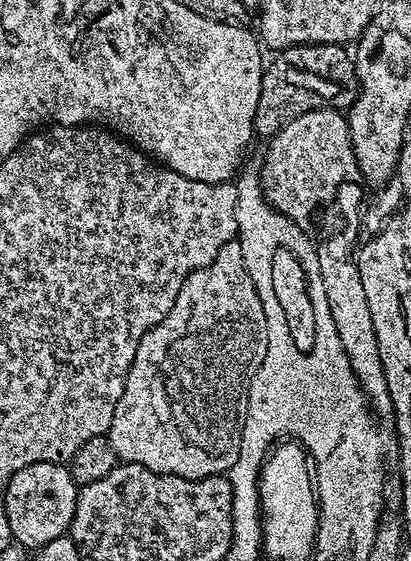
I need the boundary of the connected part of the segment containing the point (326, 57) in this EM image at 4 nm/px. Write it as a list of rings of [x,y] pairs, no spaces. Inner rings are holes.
[[[300,45],[300,46],[290,46],[285,50],[279,51],[272,59],[267,63],[265,67],[263,78],[262,78],[262,87],[258,96],[258,107],[255,108],[255,124],[253,126],[253,133],[257,136],[264,136],[266,140],[271,139],[272,136],[276,135],[286,124],[290,123],[292,120],[296,120],[298,116],[304,115],[308,111],[312,110],[321,110],[325,109],[326,105],[323,102],[320,102],[320,96],[330,96],[334,101],[337,101],[341,97],[341,92],[344,90],[355,91],[357,89],[358,83],[356,80],[356,69],[355,67],[348,66],[346,64],[350,62],[344,54],[332,55],[331,49],[317,46],[317,45]],[[288,82],[298,84],[302,88],[310,88],[314,92],[314,100],[316,102],[290,102],[294,98],[294,92],[288,94]]]

